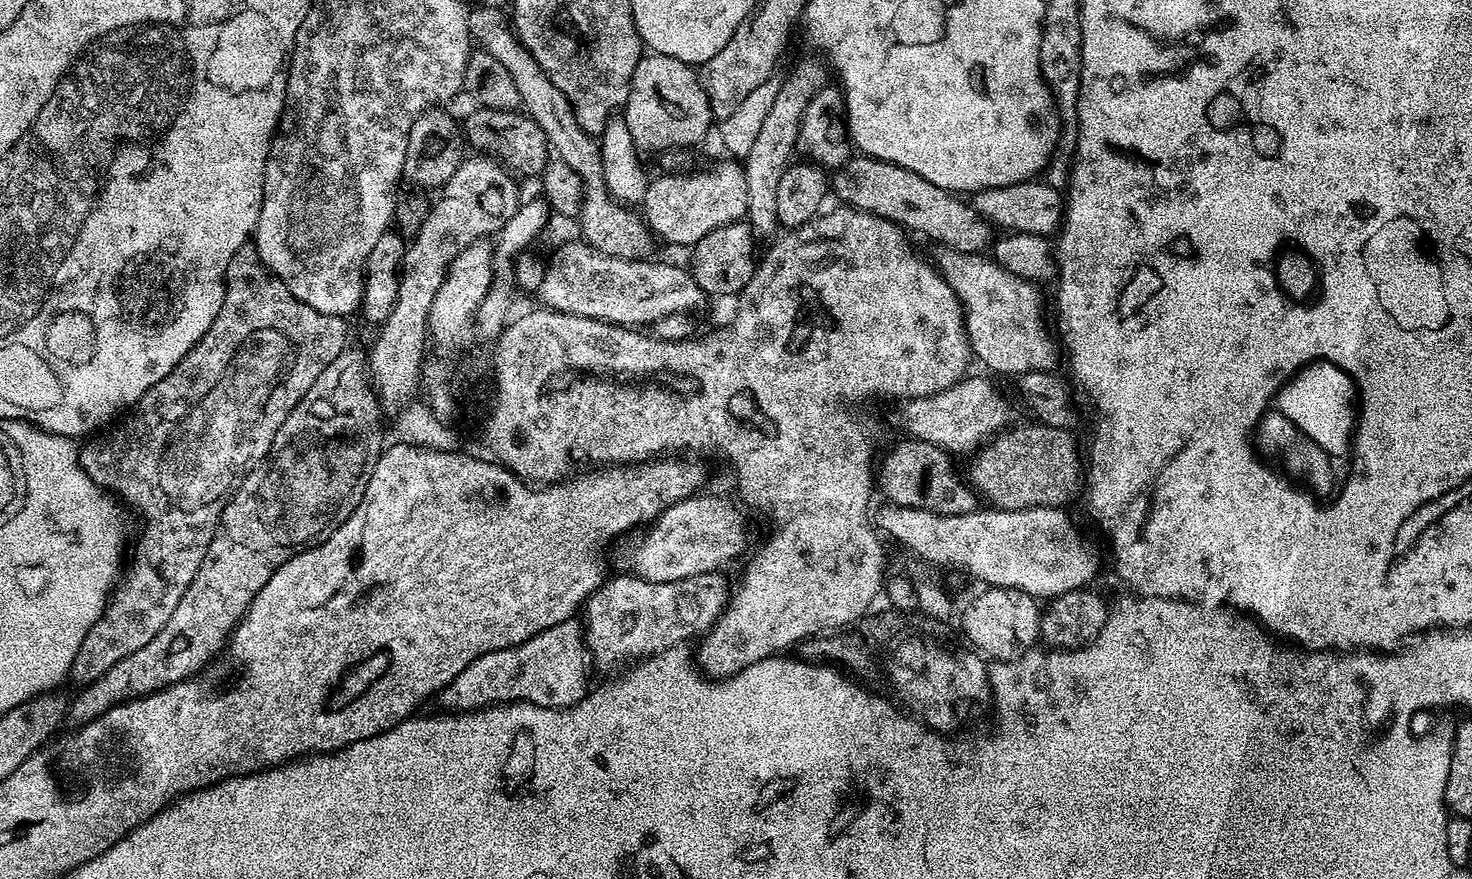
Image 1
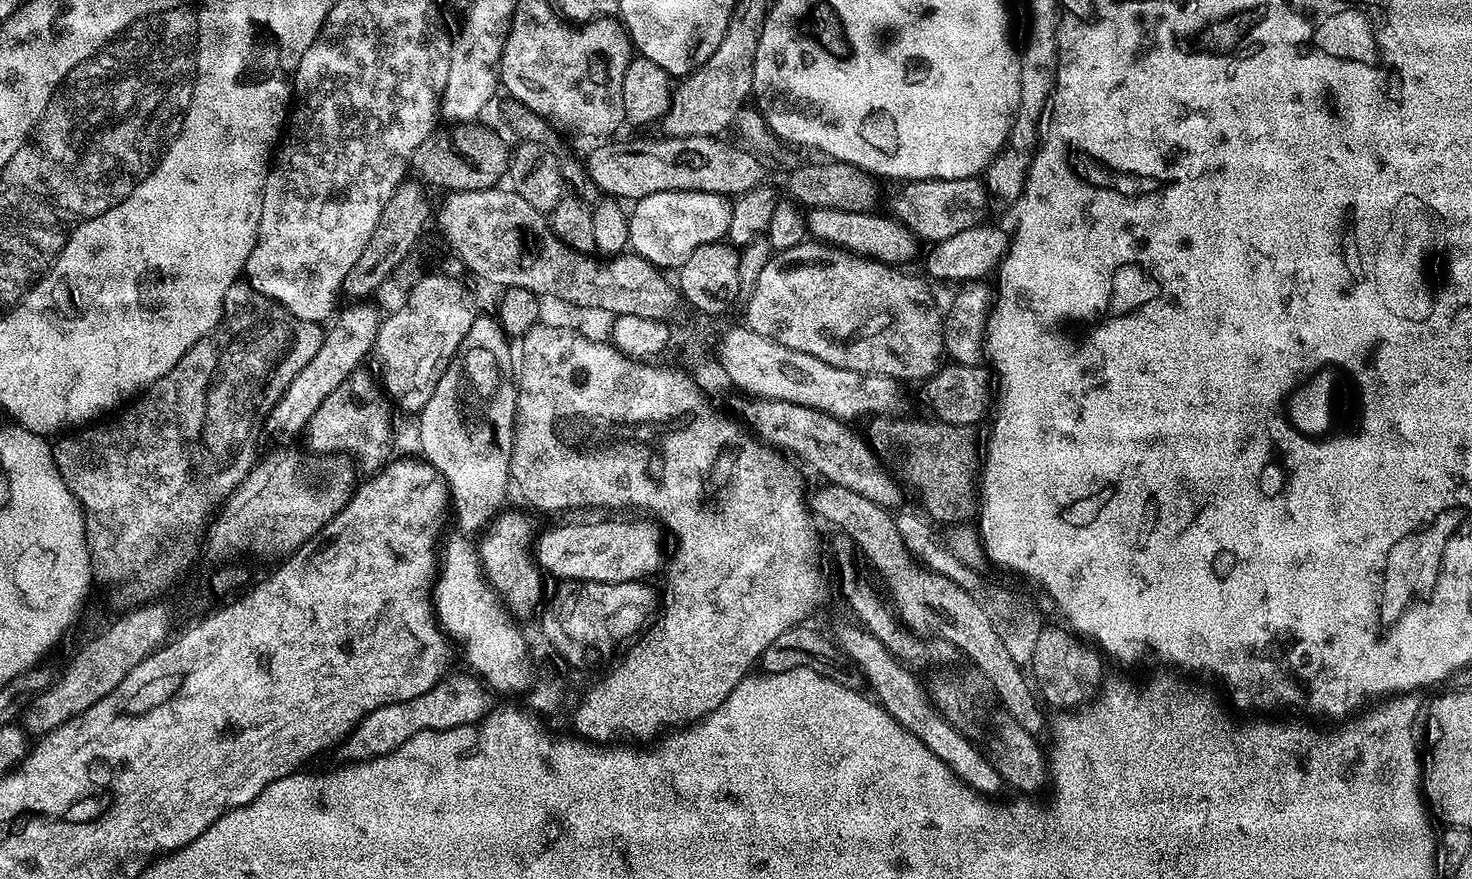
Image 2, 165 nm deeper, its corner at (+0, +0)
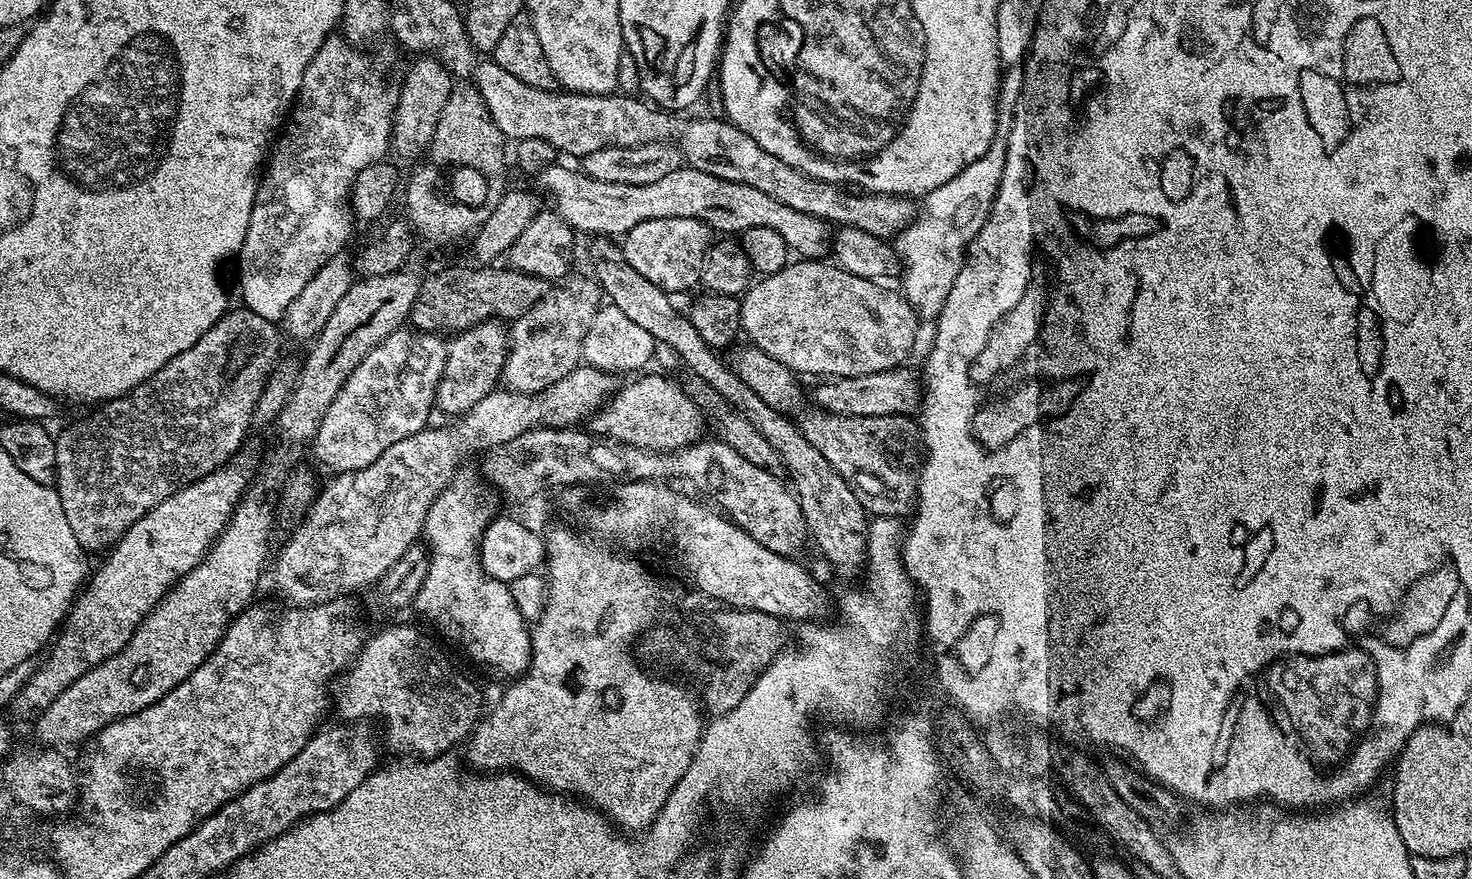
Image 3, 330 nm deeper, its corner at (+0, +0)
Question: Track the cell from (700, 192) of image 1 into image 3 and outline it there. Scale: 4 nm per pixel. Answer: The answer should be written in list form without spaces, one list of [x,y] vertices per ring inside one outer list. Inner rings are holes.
[[[654,218],[650,222],[638,222],[634,230],[623,237],[622,247],[626,262],[634,266],[642,278],[652,282],[669,294],[684,292],[697,287],[702,258],[710,247],[710,229],[701,220],[694,218]]]

